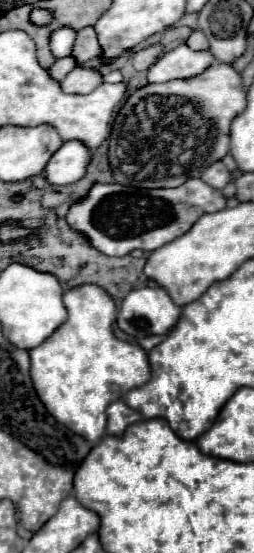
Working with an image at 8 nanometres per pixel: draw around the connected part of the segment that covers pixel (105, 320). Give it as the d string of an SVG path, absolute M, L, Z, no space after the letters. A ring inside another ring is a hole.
M82 284L64 294L64 306L68 310L68 320L62 324L42 346L30 350L32 360L32 382L38 398L44 402L46 410L58 418L60 424L70 426L76 434L82 434L88 442L96 442L106 430L106 408L110 402L124 398L126 392L138 388L150 380L148 354L142 346L120 340L114 334L116 304L114 298L96 284Z

